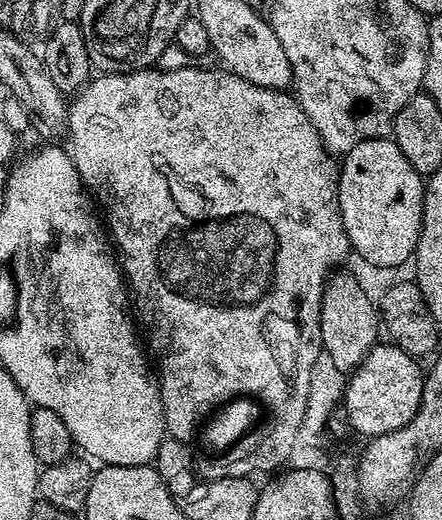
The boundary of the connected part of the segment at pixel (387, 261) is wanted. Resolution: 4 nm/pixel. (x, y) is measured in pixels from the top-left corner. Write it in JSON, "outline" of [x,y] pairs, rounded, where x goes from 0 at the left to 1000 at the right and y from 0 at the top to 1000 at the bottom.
{"outline":[[[853,263],[851,267],[833,267],[824,275],[805,275],[805,283],[796,283],[778,296],[769,310],[769,331],[765,337],[765,388],[769,390],[769,413],[778,421],[778,444],[792,462],[792,477],[803,488],[812,487],[824,500],[837,510],[857,510],[864,517],[891,517],[898,510],[910,510],[930,500],[937,492],[937,479],[946,473],[946,454],[955,442],[955,375],[959,369],[957,335],[943,333],[932,321],[932,313],[923,313],[923,306],[914,306],[914,290],[905,290],[905,283],[896,283],[896,275],[882,263]]]}

